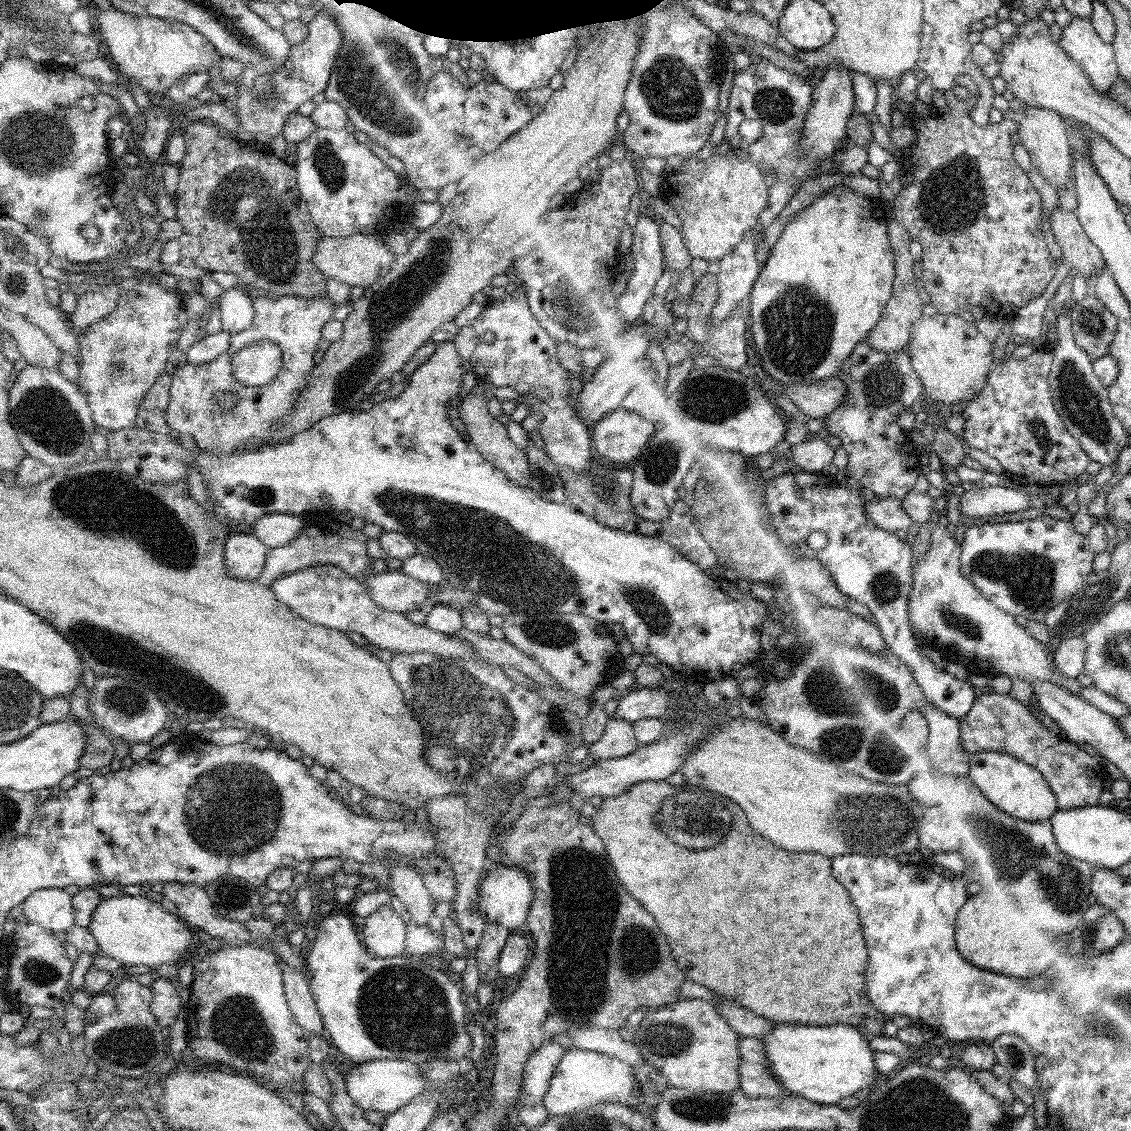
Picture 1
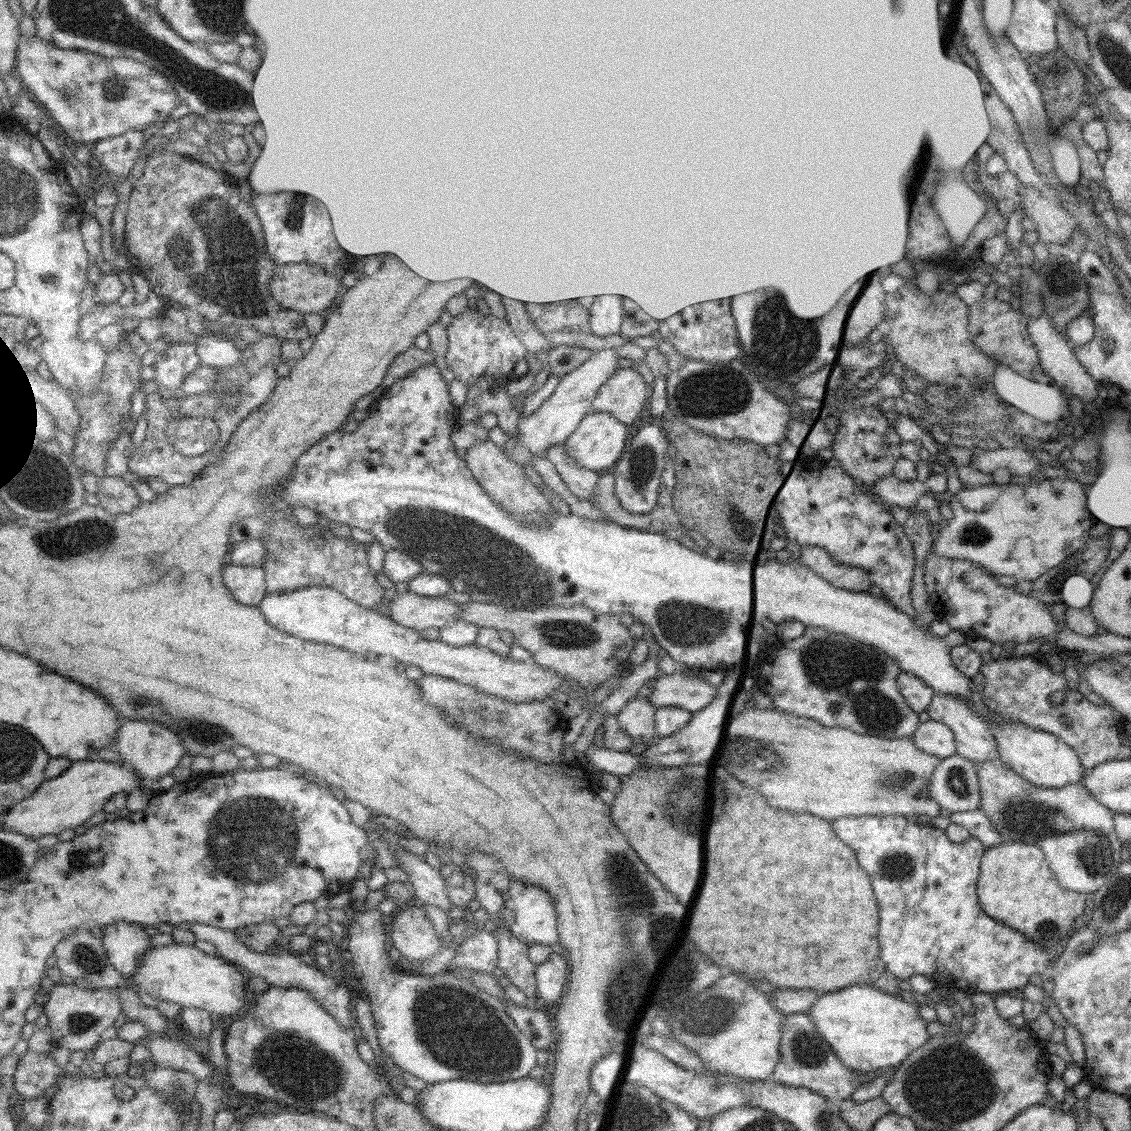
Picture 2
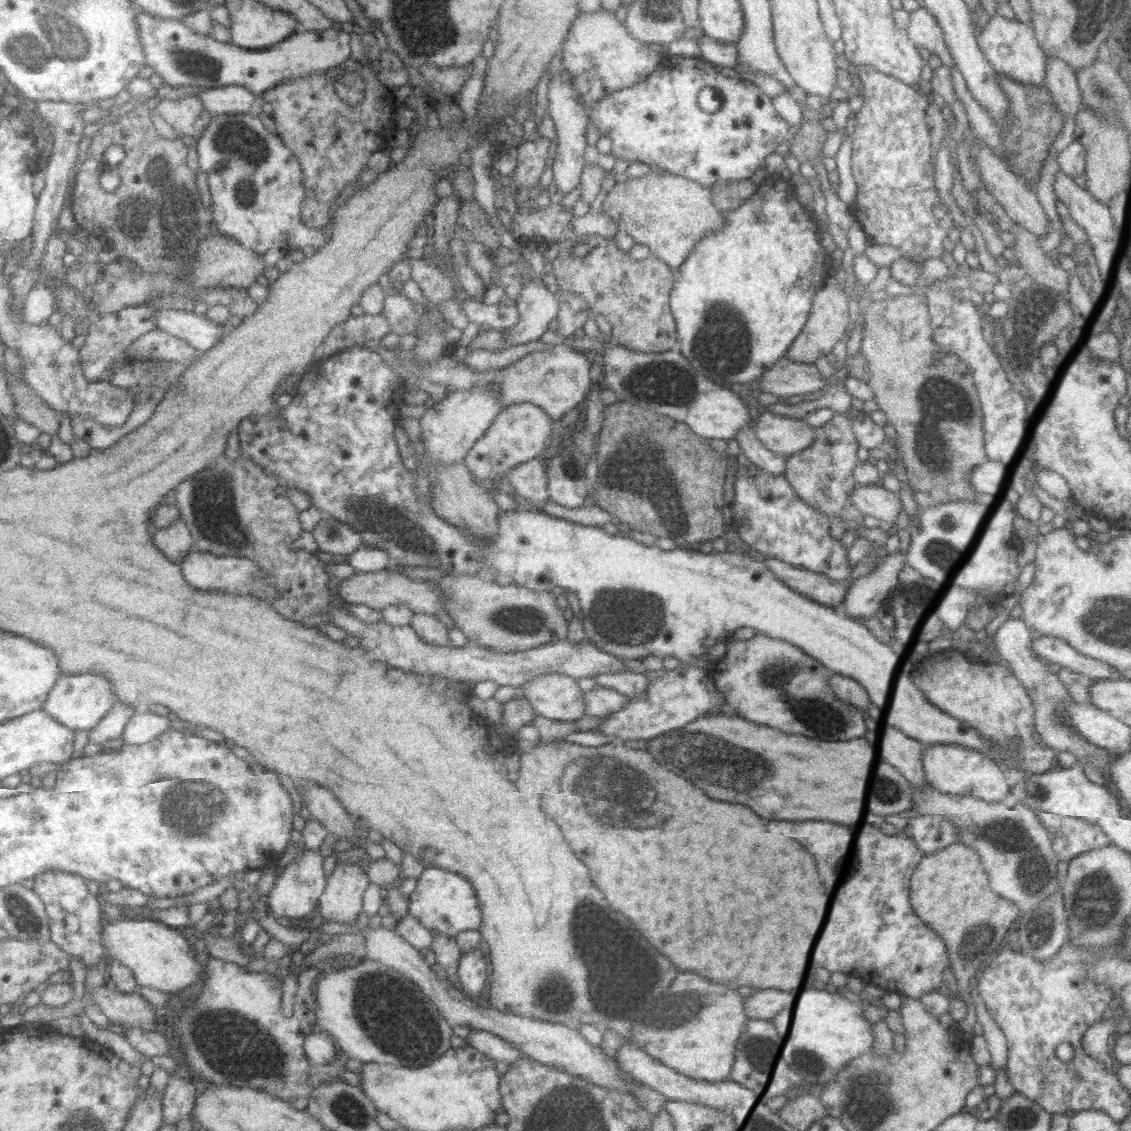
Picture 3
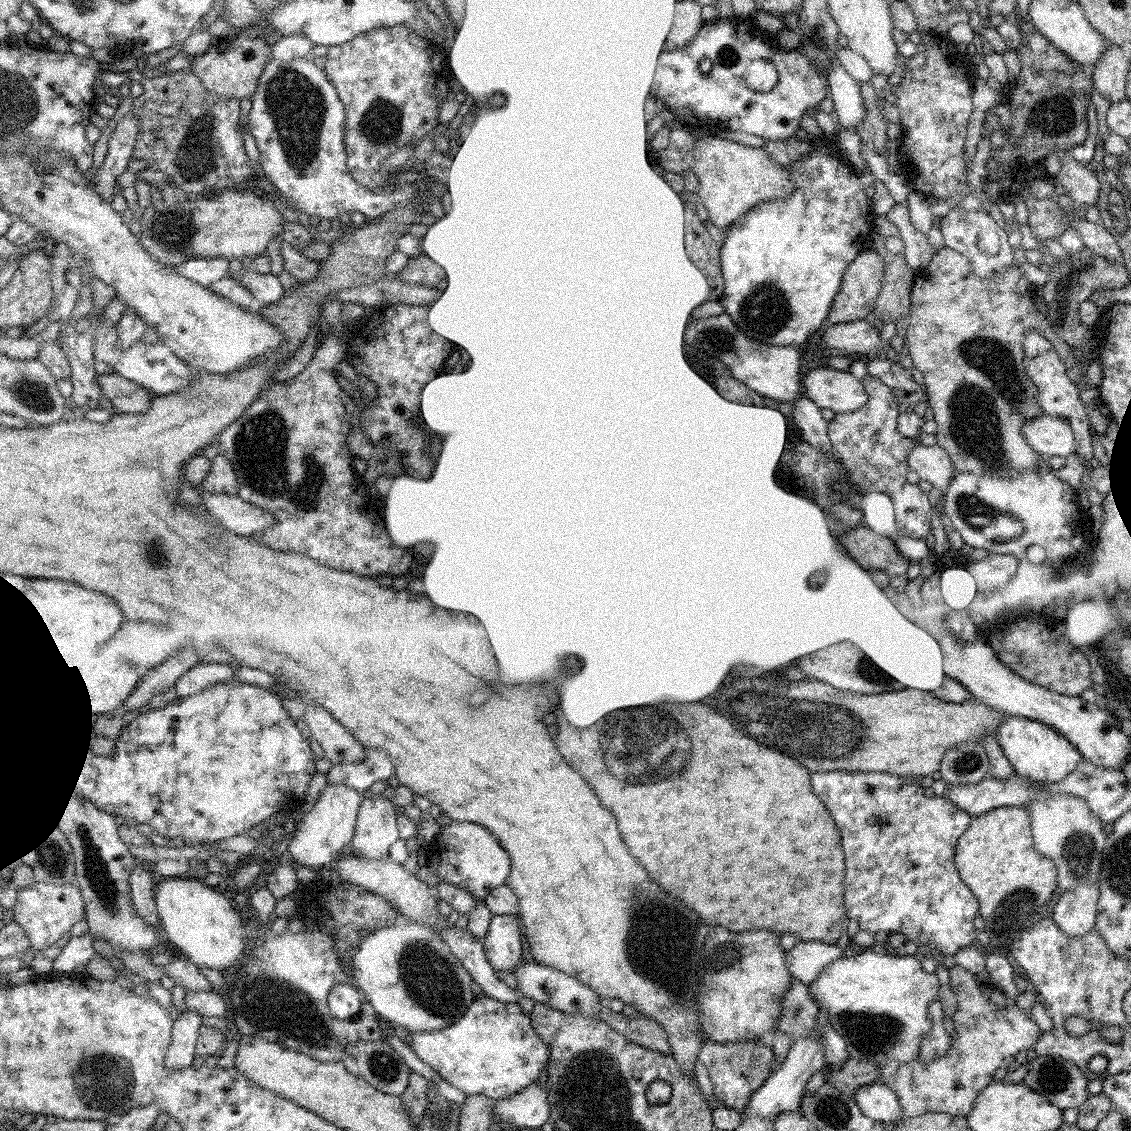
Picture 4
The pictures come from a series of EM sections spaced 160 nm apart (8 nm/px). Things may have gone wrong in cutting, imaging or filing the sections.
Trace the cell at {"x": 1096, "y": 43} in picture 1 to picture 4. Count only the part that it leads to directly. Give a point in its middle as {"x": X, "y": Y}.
{"x": 1061, "y": 21}

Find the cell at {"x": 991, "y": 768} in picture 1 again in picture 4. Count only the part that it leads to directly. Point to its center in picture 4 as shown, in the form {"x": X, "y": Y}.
{"x": 1037, "y": 752}

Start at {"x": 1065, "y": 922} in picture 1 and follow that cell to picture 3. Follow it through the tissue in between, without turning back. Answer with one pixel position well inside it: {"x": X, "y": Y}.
{"x": 1016, "y": 848}

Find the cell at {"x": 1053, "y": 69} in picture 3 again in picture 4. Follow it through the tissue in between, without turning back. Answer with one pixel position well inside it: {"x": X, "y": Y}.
{"x": 1109, "y": 74}

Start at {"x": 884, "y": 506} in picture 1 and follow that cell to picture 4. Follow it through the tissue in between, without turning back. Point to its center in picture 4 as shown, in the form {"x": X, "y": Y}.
{"x": 933, "y": 465}

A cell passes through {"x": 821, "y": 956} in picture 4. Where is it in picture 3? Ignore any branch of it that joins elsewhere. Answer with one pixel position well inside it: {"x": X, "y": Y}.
{"x": 761, "y": 1006}

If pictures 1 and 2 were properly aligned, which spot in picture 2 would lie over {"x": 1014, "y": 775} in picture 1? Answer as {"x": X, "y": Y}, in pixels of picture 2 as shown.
{"x": 1027, "y": 734}

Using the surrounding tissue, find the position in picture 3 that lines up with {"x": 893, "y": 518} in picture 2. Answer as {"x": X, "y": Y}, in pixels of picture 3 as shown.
{"x": 844, "y": 523}

